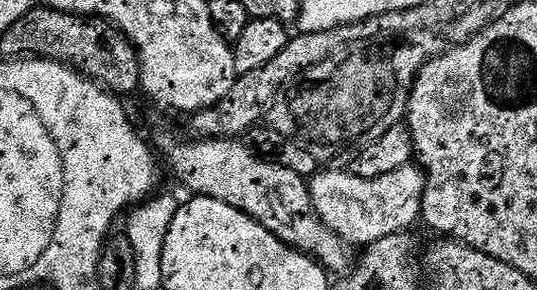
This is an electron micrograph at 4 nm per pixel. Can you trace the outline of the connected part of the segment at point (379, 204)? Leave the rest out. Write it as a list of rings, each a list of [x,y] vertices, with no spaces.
[[[417,165],[383,173],[378,179],[364,179],[349,169],[325,169],[312,176],[309,192],[319,218],[344,243],[364,249],[383,237],[408,232],[409,226],[422,218],[425,182],[426,174]]]

